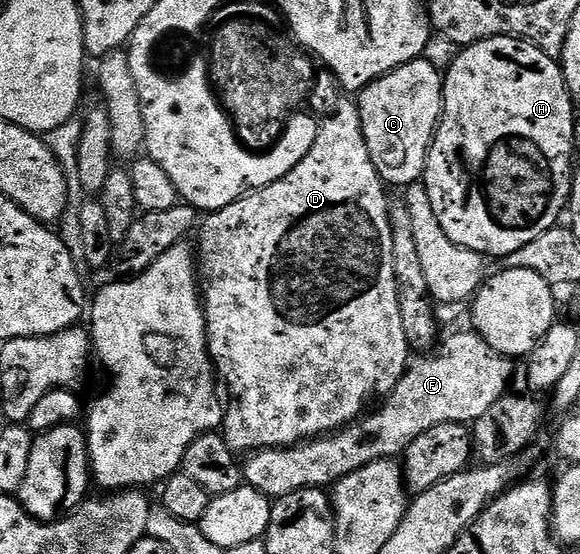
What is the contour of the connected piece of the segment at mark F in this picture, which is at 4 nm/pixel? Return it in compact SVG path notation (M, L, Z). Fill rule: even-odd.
M474 330L459 331L451 335L447 340L440 342L430 353L420 354L410 360L407 372L397 381L390 395L382 400L383 408L364 414L353 423L339 428L338 431L306 440L295 444L294 447L266 447L264 451L252 451L242 460L243 478L246 486L265 493L272 500L285 497L294 491L309 489L310 487L330 488L340 483L349 473L357 473L365 465L369 465L378 459L395 459L402 456L408 445L421 437L425 429L433 429L433 425L445 425L446 423L474 423L493 401L497 401L505 394L513 383L513 376L517 370L516 364L508 356L497 353Z

